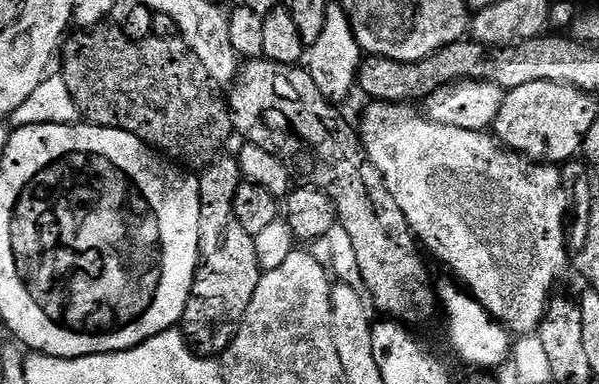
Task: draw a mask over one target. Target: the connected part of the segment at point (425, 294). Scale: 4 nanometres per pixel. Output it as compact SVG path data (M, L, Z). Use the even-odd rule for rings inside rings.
M266 60L248 61L240 69L237 81L230 87L229 105L231 124L238 137L240 134L250 145L276 154L285 164L292 179L324 190L331 197L338 225L343 226L345 232L349 232L353 252L357 255L357 265L361 267L363 284L374 309L383 313L380 315L390 316L400 324L429 321L435 314L435 306L437 310L437 294L434 289L430 290L431 278L427 275L426 264L423 263L424 255L417 245L411 225L405 220L405 212L397 208L397 200L393 200L389 188L385 188L381 172L377 172L374 164L367 159L358 129L354 125L350 126L335 111L338 109L321 94L309 70L302 65L290 66Z

